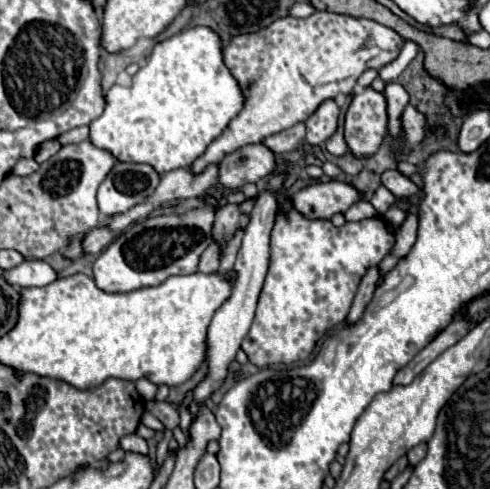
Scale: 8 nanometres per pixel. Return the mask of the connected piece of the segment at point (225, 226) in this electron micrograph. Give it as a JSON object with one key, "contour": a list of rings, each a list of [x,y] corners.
{"contour":[[[254,200],[242,202],[240,206],[226,204],[224,208],[218,208],[216,222],[214,222],[214,240],[224,246],[226,240],[230,240],[238,228],[246,228],[252,206],[254,206]]]}

